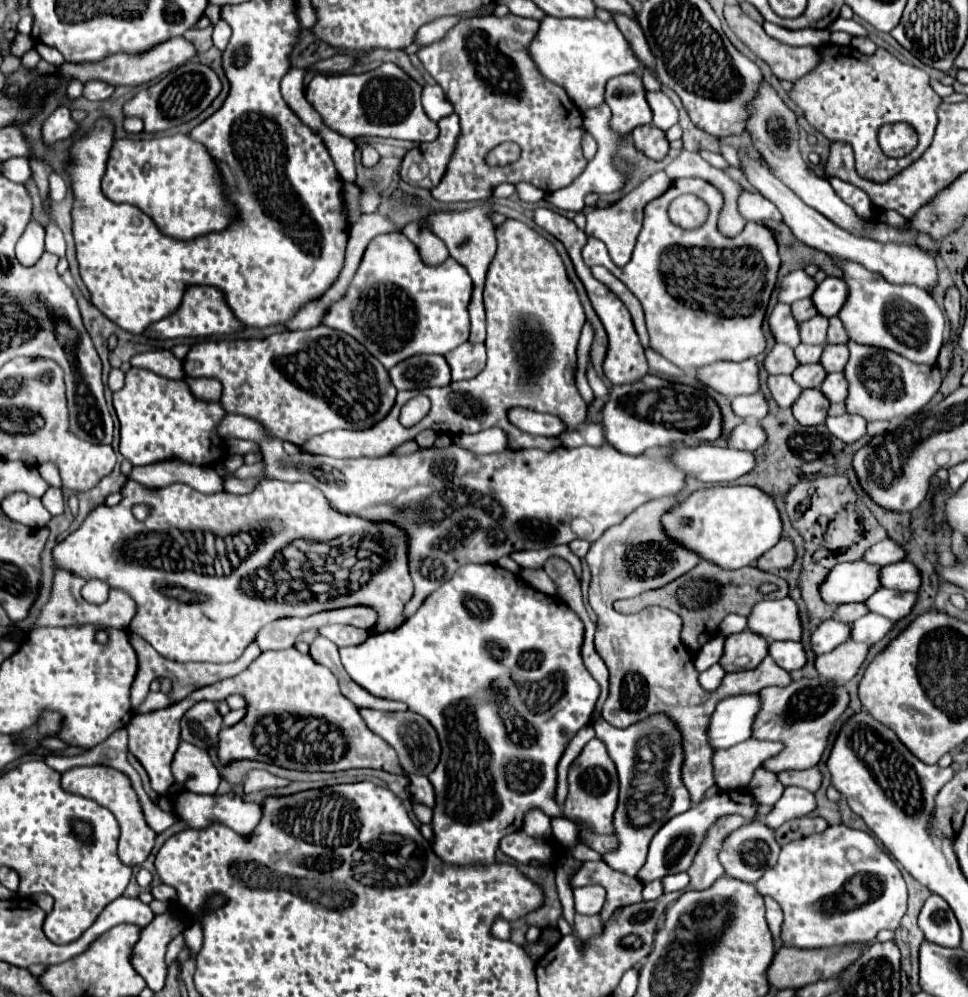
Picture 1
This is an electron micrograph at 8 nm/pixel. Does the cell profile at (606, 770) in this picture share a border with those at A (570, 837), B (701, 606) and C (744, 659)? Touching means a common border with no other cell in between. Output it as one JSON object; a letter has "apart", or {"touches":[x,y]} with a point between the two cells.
{"A":{"touches":[570,820]},"B":"apart","C":"apart"}

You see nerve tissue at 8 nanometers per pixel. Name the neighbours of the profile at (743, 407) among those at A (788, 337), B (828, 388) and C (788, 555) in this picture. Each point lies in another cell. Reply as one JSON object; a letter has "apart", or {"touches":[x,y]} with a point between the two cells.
{"A":"apart","B":"apart","C":"apart"}

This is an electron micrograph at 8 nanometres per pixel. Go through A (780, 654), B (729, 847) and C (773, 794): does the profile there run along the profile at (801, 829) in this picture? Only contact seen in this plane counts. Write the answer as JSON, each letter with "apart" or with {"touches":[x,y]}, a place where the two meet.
{"A":"apart","B":{"touches":[775,838]},"C":"apart"}

